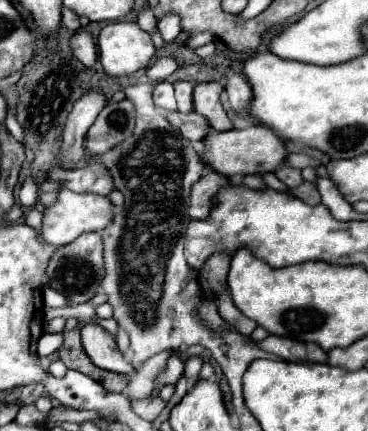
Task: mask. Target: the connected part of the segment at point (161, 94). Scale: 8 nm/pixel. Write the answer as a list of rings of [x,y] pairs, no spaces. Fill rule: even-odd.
[[[158,83],[154,87],[154,103],[162,111],[176,111],[176,99],[174,99],[172,83]]]

